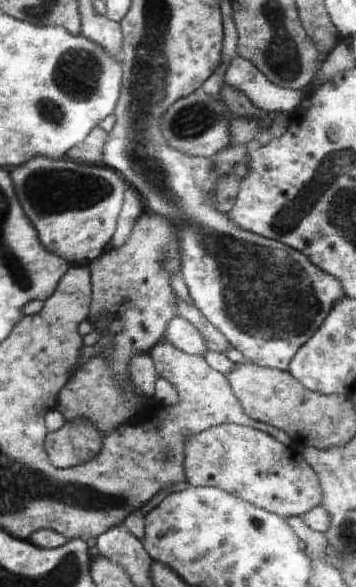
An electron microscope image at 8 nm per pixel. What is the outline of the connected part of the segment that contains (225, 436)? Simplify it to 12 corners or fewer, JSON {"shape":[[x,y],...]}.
{"shape":[[222,423],[190,436],[190,486],[282,518],[322,504],[300,449]]}

